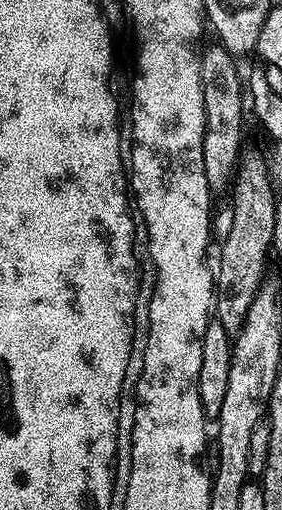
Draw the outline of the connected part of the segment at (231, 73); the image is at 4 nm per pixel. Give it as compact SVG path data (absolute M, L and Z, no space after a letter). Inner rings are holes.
M219 44L202 53L200 80L203 84L204 98L204 140L203 170L206 173L208 190L217 198L230 191L237 162L243 149L243 82L239 80L239 72L235 66L234 55L226 52ZM242 90L242 94L241 94Z

